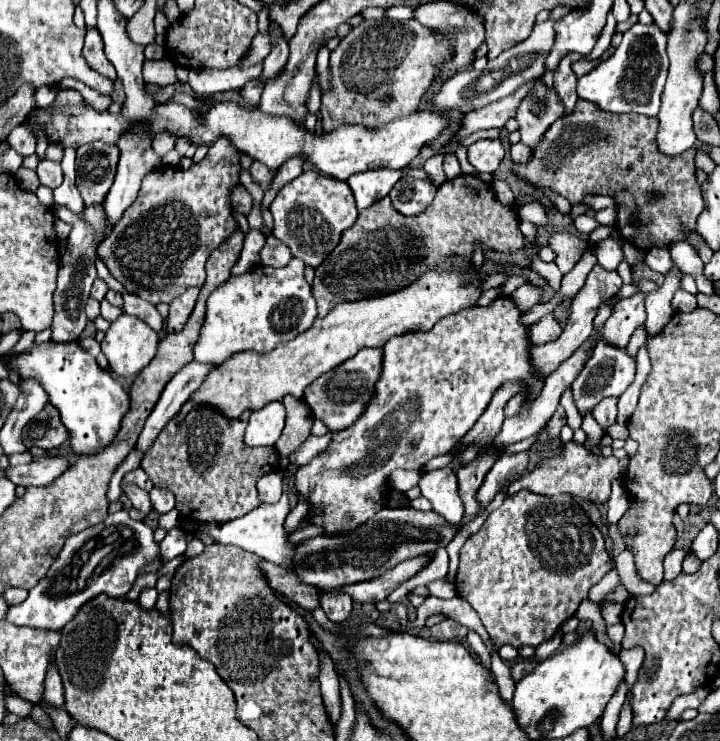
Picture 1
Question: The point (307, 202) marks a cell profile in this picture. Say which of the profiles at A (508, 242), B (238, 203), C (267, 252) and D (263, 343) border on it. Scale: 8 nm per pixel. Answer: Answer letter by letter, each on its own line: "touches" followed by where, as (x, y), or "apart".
A: touches (339, 240)
B: apart
C: touches (284, 244)
D: touches (301, 259)

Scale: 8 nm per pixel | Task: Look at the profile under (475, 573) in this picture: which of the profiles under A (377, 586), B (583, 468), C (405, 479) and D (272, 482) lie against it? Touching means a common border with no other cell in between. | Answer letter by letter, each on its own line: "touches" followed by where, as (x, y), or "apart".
A: apart
B: touches (540, 494)
C: apart
D: apart

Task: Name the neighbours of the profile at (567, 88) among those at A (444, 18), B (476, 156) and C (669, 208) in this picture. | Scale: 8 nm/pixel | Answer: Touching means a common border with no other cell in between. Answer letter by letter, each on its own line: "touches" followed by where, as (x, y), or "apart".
A: apart
B: apart
C: touches (573, 108)

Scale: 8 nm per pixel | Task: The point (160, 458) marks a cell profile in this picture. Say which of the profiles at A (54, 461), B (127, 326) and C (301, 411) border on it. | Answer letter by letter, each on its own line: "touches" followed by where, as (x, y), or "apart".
A: apart
B: apart
C: touches (277, 451)

